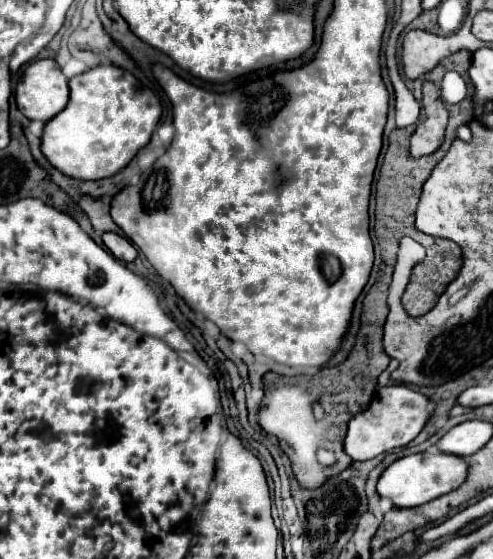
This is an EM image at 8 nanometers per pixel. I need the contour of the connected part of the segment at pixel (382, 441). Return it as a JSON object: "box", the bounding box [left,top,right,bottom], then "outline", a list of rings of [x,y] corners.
{"box":[348,385,430,461],"outline":[[[404,385],[378,387],[370,405],[356,413],[348,423],[348,455],[354,461],[368,461],[396,447],[406,447],[426,425],[430,413],[426,411],[428,399]]]}

